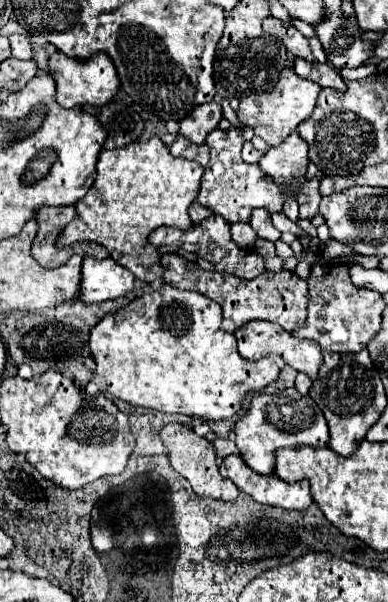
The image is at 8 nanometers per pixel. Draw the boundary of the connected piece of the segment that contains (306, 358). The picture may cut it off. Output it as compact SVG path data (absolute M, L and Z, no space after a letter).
M249 322L247 326L243 326L243 330L237 330L235 336L237 336L237 346L239 346L237 350L243 358L259 360L269 354L279 354L297 372L307 374L311 380L319 378L317 372L319 372L319 366L323 364L323 358L321 358L321 346L315 340L293 338L287 330L283 330L281 326L275 326L273 322Z

